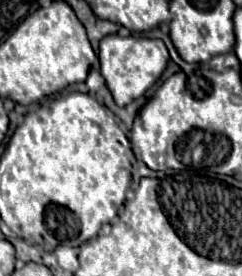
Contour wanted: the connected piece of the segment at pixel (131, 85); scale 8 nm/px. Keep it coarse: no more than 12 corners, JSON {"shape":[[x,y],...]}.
{"shape":[[113,34],[100,72],[117,106],[141,98],[167,68],[160,39]]}

